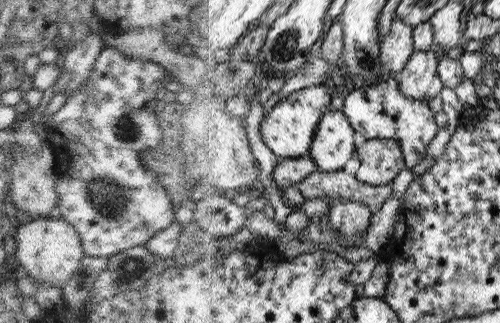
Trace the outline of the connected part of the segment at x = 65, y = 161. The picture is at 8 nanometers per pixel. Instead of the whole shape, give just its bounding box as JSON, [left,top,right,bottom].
[43,47,185,258]

